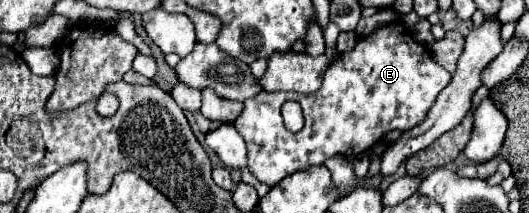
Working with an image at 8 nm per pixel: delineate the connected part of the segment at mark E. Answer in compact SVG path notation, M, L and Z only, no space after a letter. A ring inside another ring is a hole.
M402 22L386 24L378 30L374 30L368 36L360 36L356 40L356 46L350 52L338 54L326 74L322 88L314 94L298 94L298 92L260 92L258 96L250 98L244 102L244 112L242 116L234 122L236 130L244 136L248 144L248 170L264 184L276 186L282 178L302 170L310 168L316 164L324 164L332 156L348 156L356 158L376 146L390 130L410 130L418 126L428 110L432 108L438 92L446 88L450 82L450 72L444 68L438 68L438 64L432 60L430 50L416 42L414 32L410 32ZM288 100L296 100L302 106L304 112L304 128L300 132L290 132L286 130L282 116L280 116L280 106Z

